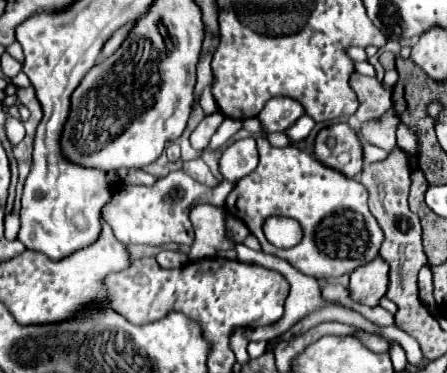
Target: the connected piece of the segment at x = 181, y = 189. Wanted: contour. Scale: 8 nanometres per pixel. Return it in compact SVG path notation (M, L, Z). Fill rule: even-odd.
M173 170L165 178L159 178L153 186L131 186L123 184L123 190L103 208L103 216L113 228L113 234L123 244L149 244L149 246L163 246L163 244L193 244L193 226L189 220L189 212L197 204L213 204L223 206L225 198L233 190L233 184L223 180L219 186L209 188L199 184L183 170Z

